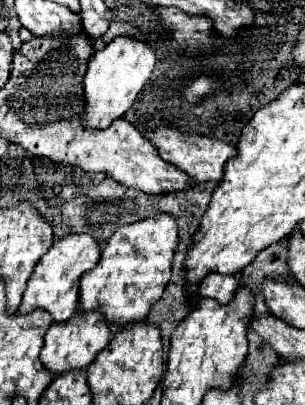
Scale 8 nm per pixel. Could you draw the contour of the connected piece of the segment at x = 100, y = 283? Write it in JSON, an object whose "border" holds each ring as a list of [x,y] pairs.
{"border":[[[158,213],[140,223],[122,225],[102,249],[96,269],[82,275],[78,307],[82,311],[102,311],[104,317],[116,325],[144,321],[152,303],[162,297],[162,291],[170,281],[170,265],[176,245],[178,225],[176,217],[168,213]]]}

